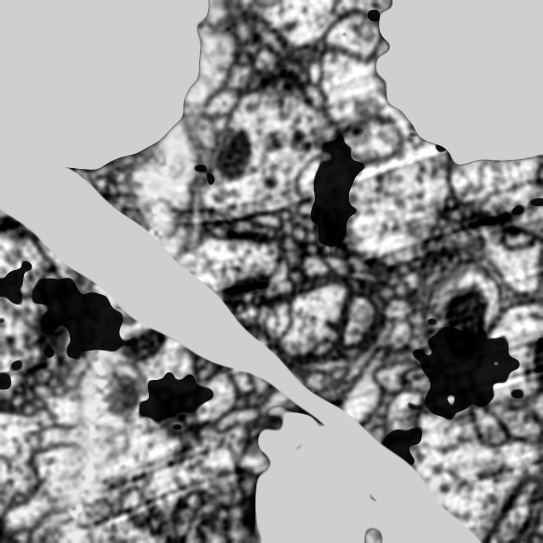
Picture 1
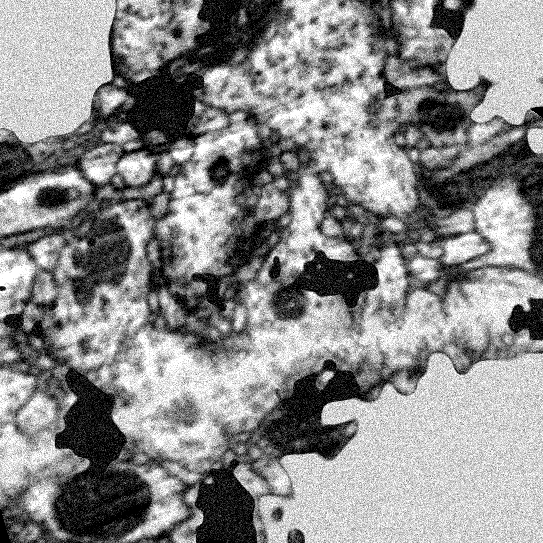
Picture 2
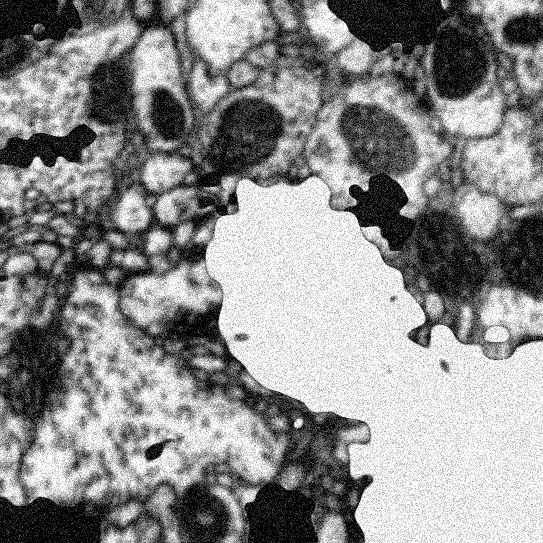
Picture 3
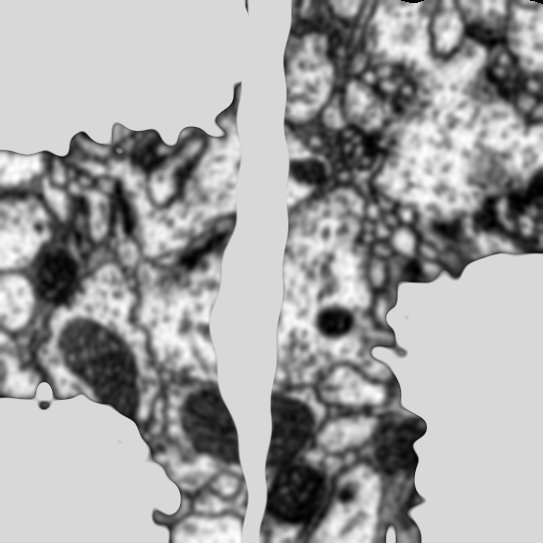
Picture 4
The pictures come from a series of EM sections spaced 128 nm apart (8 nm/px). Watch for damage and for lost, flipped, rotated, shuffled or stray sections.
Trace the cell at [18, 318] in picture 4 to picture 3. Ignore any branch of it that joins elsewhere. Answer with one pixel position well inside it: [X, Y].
[481, 213]

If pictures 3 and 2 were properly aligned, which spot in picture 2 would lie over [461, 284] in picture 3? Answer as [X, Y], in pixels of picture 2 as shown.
[328, 436]

